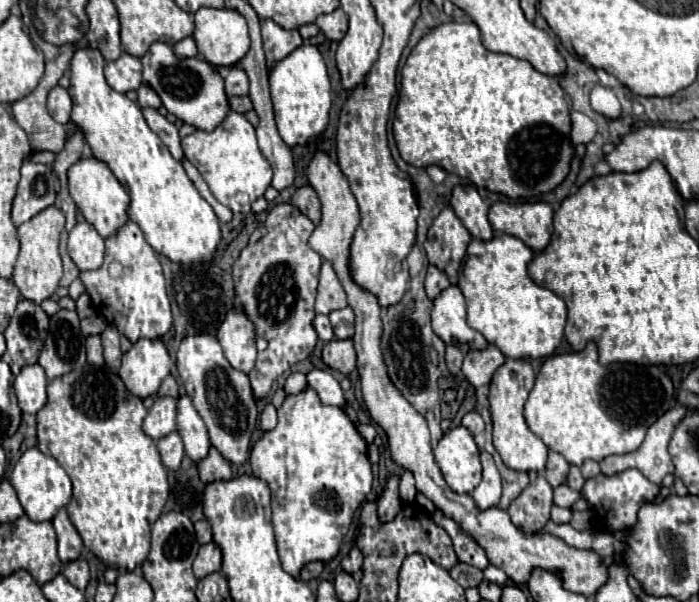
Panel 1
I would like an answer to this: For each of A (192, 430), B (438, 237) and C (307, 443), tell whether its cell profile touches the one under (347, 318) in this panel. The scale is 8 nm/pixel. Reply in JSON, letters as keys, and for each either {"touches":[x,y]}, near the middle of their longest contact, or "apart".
{"A":"apart","B":"apart","C":"apart"}

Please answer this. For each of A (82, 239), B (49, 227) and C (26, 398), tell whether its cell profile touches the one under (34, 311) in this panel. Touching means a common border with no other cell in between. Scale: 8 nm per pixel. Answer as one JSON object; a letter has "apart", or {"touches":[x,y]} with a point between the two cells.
{"A":"apart","B":{"touches":[30,300]},"C":{"touches":[24,365]}}

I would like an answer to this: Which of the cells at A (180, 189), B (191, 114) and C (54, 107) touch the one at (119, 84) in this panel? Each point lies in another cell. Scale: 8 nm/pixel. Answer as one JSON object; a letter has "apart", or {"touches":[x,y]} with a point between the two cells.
{"A":{"touches":[108,83]},"B":{"touches":[142,69]},"C":"apart"}

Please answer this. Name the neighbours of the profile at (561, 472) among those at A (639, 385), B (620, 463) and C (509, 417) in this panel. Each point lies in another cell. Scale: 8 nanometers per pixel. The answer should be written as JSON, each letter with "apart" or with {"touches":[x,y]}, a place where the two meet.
{"A":{"touches":[561,454]},"B":"apart","C":{"touches":[546,460]}}

